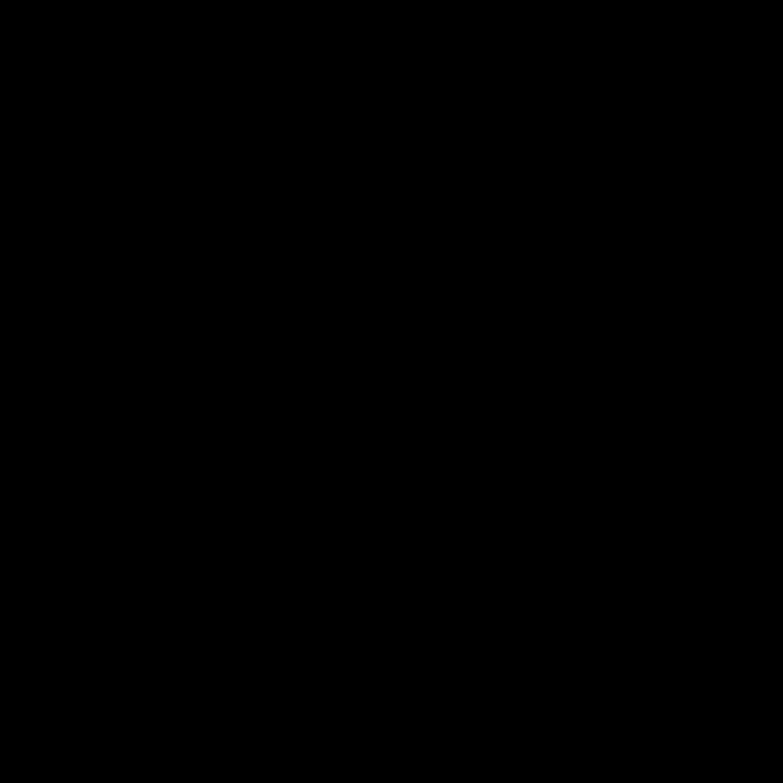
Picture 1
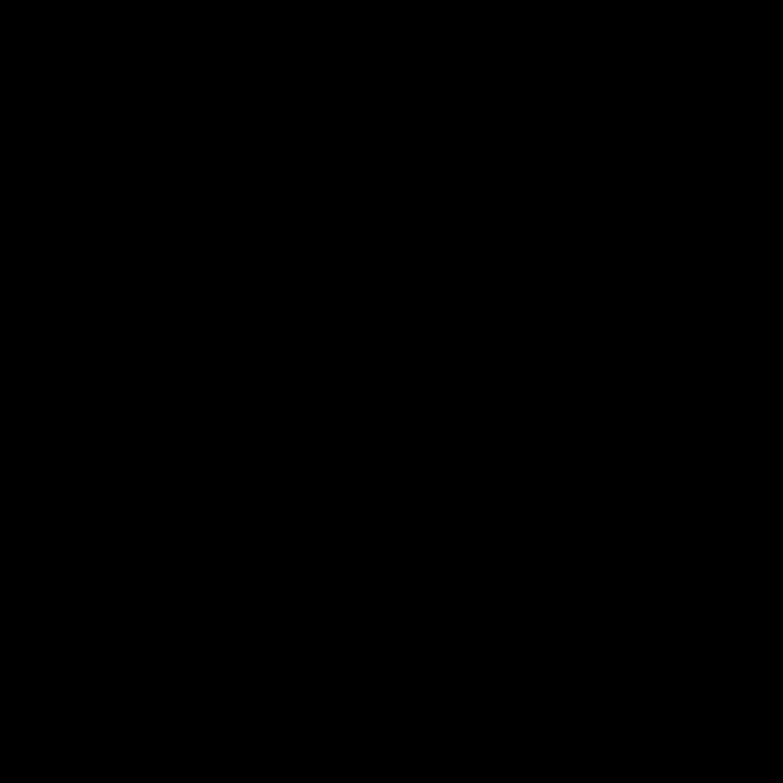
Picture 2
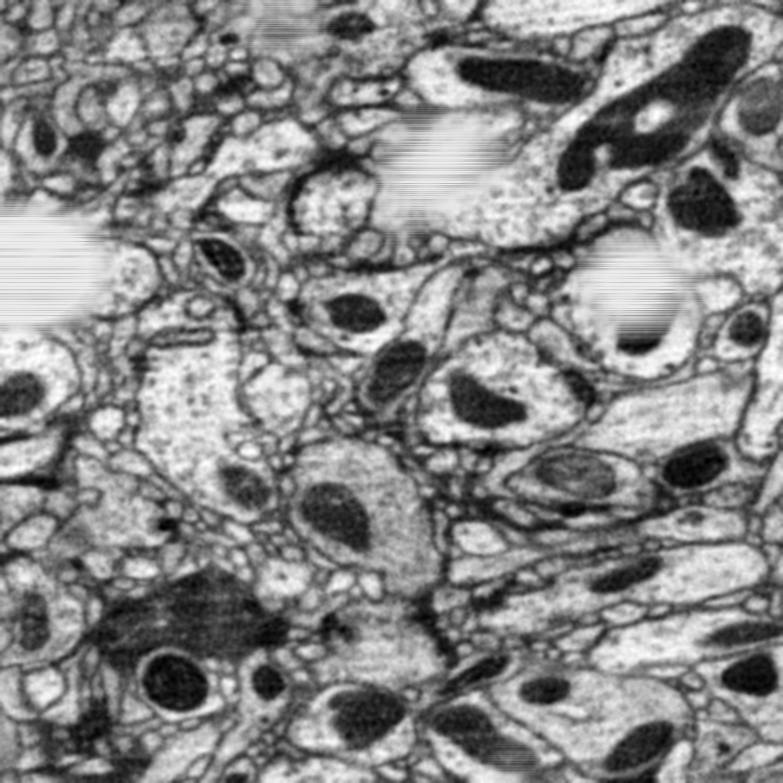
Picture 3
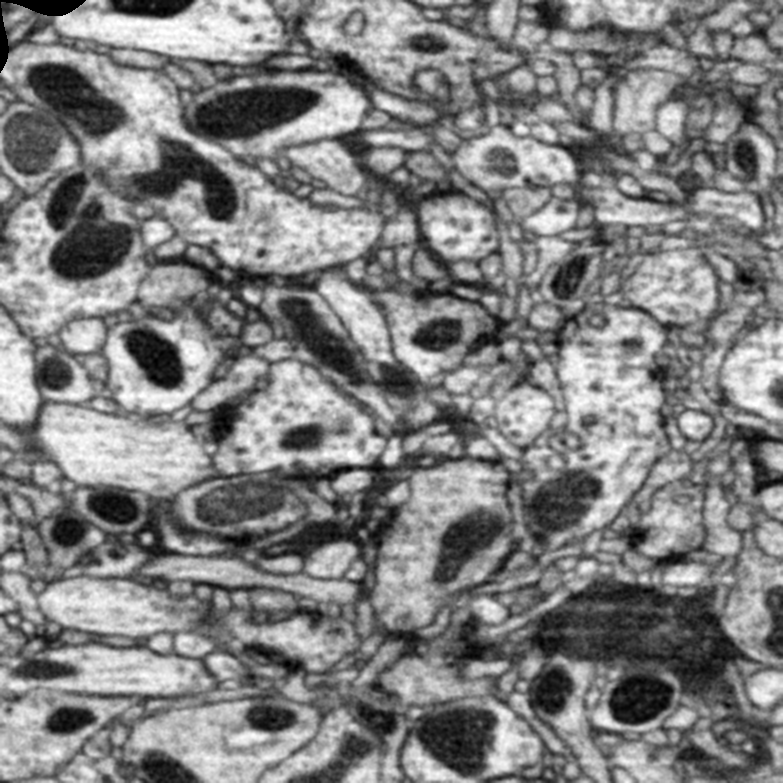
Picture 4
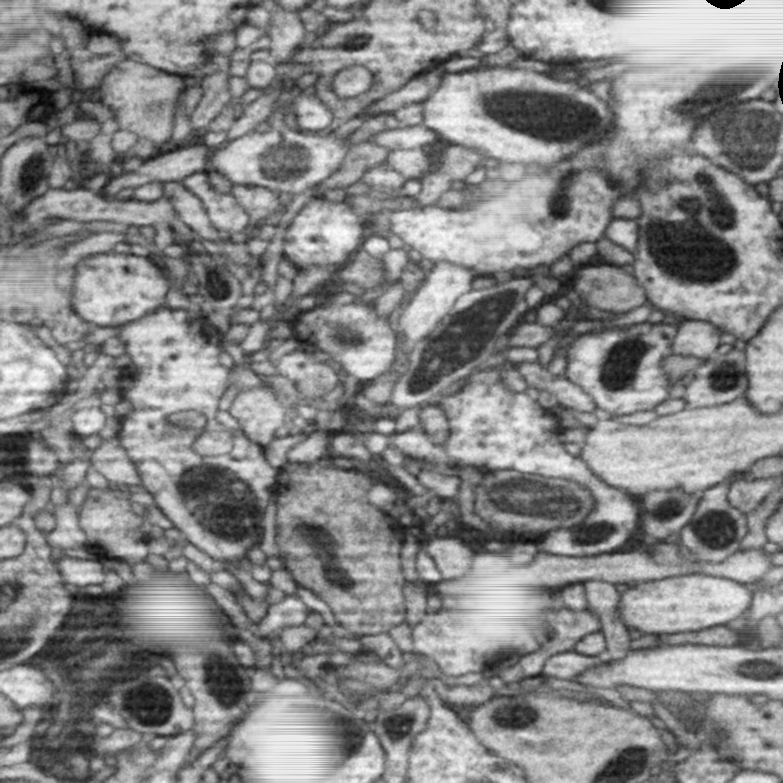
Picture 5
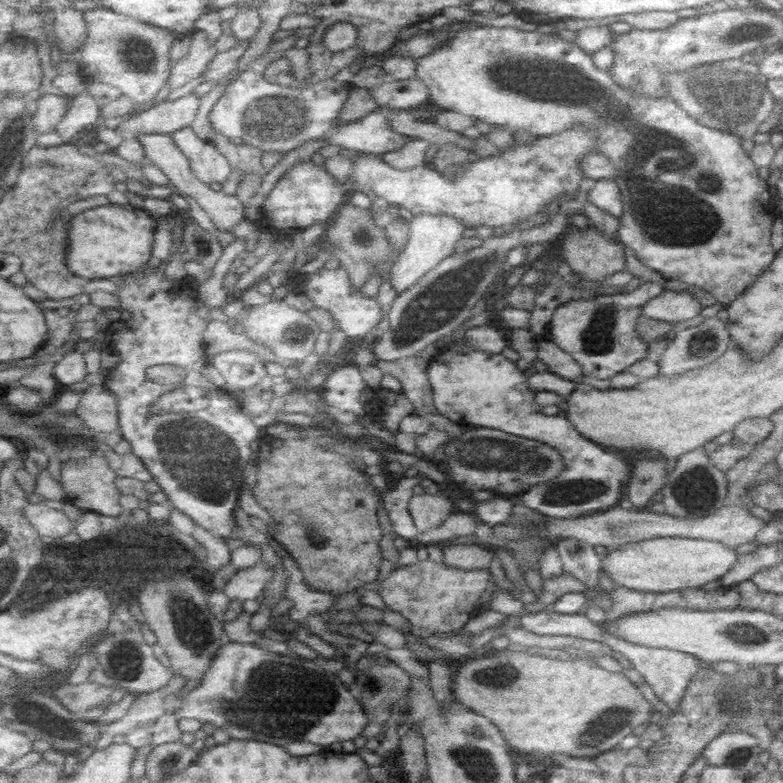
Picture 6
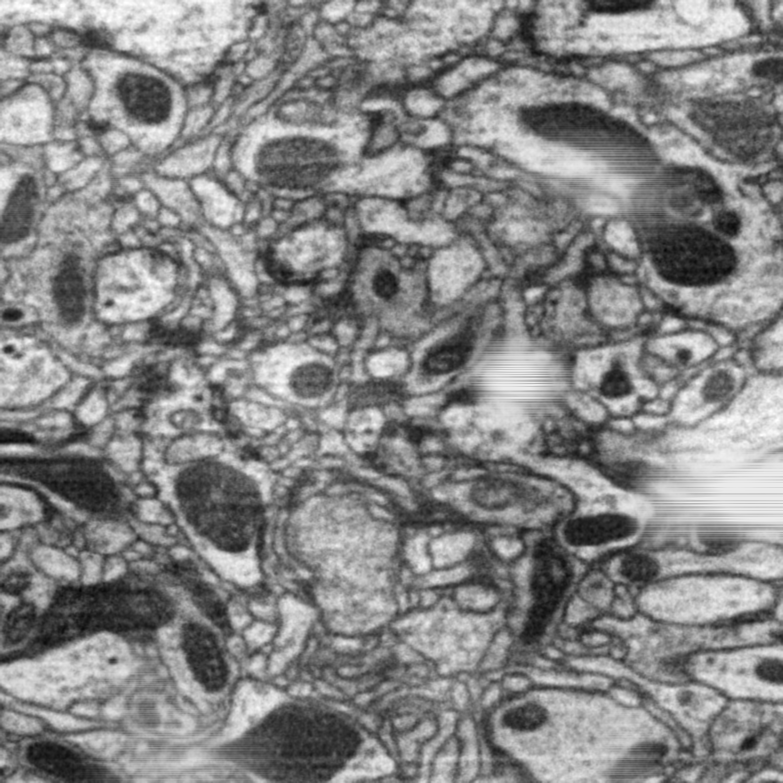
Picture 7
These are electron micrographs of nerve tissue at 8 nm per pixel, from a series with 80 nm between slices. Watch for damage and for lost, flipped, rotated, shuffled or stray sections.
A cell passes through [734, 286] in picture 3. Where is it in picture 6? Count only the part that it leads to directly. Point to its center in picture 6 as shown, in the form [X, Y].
[669, 306]

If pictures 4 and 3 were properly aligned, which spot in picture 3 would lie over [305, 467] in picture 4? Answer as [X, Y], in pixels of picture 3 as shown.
[500, 440]

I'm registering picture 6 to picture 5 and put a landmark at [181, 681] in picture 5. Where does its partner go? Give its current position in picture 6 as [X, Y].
[158, 635]

